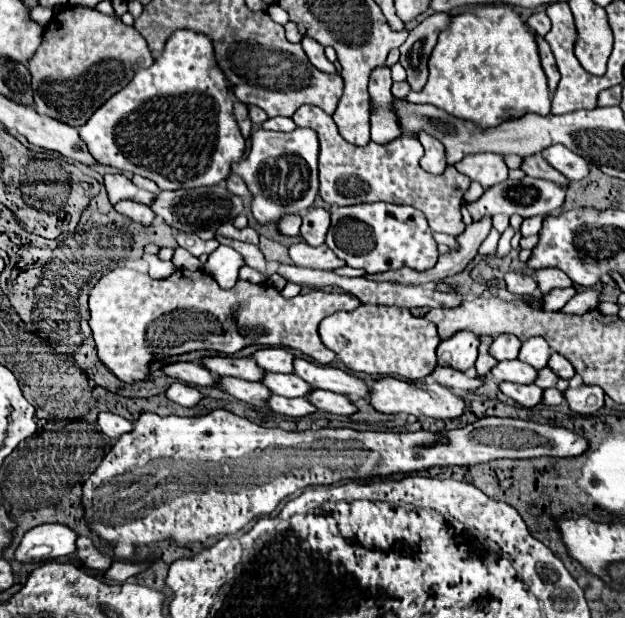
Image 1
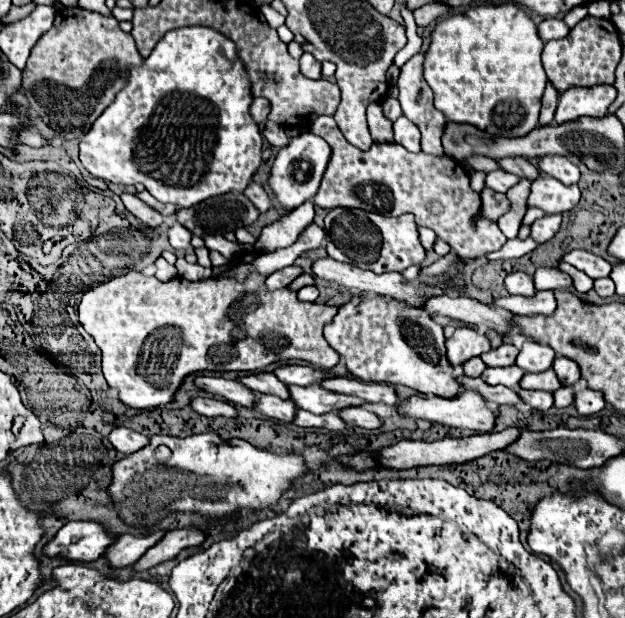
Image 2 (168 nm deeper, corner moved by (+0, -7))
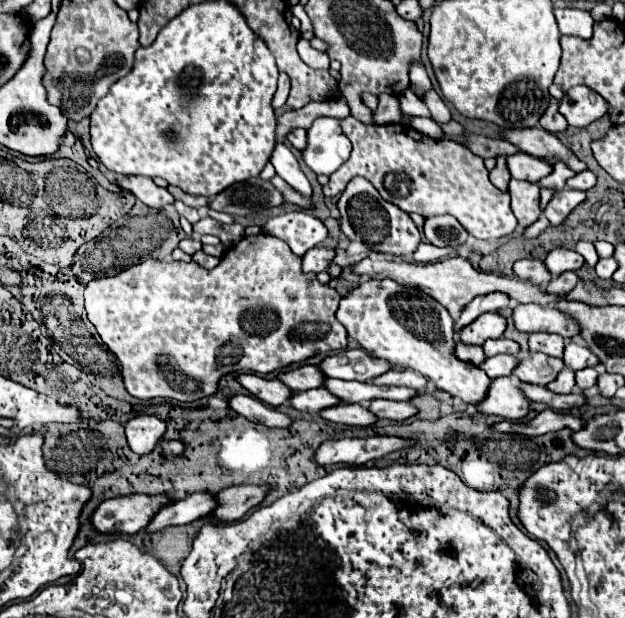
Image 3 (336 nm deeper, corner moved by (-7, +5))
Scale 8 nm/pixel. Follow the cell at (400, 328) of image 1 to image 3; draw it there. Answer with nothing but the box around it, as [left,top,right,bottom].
[337,280,491,404]

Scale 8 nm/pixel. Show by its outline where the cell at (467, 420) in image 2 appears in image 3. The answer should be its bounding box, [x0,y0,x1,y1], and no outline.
[475,376,529,420]

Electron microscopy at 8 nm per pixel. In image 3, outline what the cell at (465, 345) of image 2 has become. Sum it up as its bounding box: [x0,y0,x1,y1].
[459,312,505,344]

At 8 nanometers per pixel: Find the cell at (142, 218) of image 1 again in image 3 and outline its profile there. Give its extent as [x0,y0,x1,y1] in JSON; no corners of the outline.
[117,176,175,208]

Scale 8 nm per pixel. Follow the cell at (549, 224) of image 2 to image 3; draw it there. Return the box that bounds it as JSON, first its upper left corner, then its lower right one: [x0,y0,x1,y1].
[543,190,585,226]

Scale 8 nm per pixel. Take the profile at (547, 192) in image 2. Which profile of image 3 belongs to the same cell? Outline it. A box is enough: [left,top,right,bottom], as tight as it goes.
[567,170,595,192]

